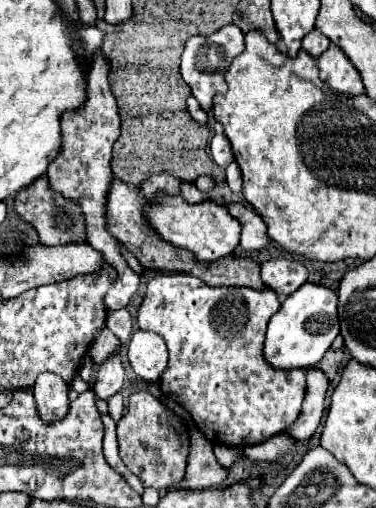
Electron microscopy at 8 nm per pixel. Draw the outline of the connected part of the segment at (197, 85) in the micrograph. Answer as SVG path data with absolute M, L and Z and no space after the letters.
M235 24L223 26L217 32L213 32L211 36L187 40L185 52L181 56L181 76L191 86L191 92L197 98L197 102L201 104L203 110L211 110L215 94L227 92L225 72L231 66L231 60L235 56L239 56L243 52L243 48L245 48L245 36L243 36L241 28L235 26Z

